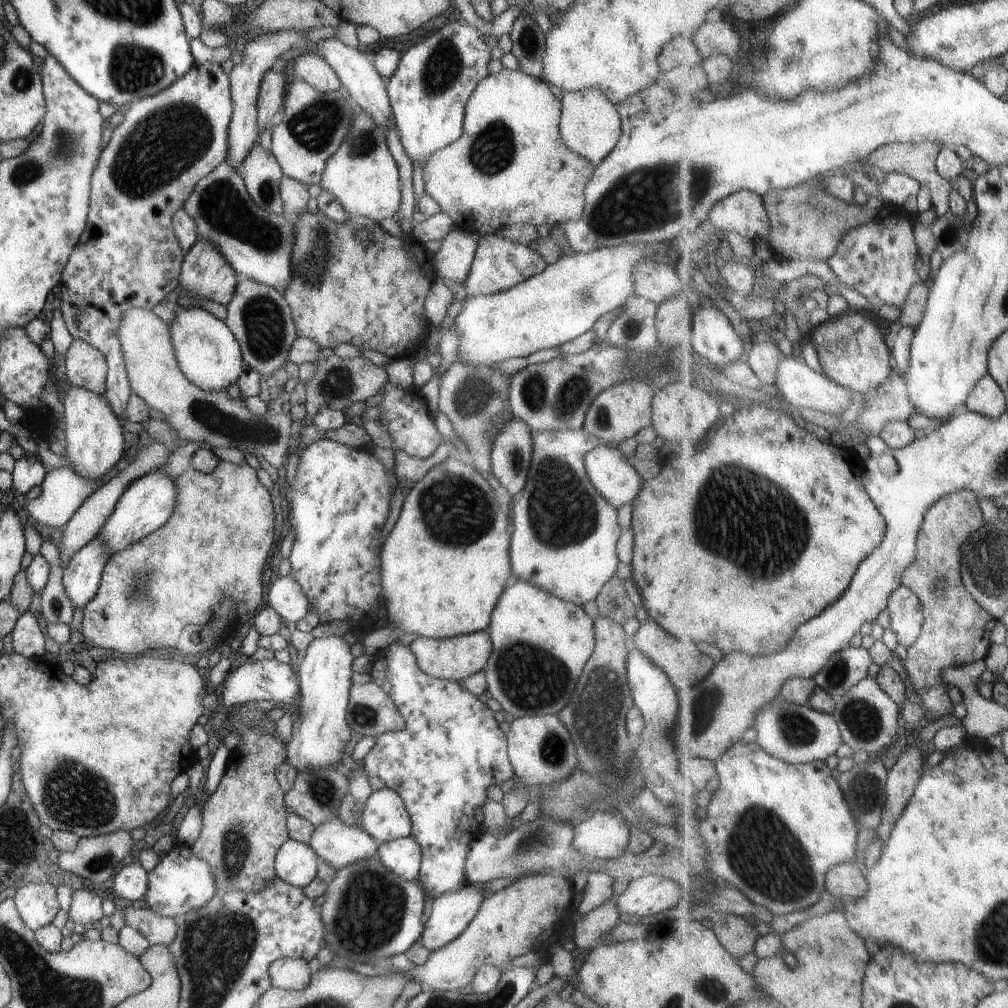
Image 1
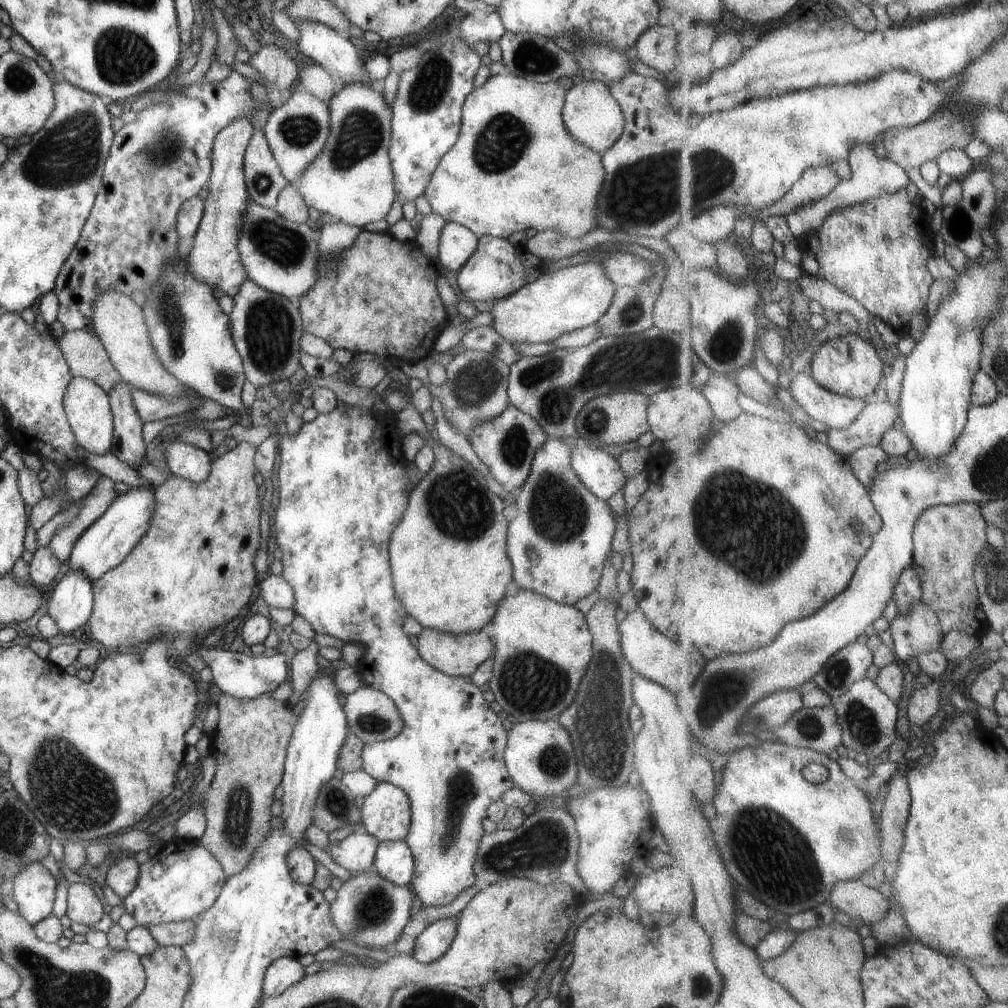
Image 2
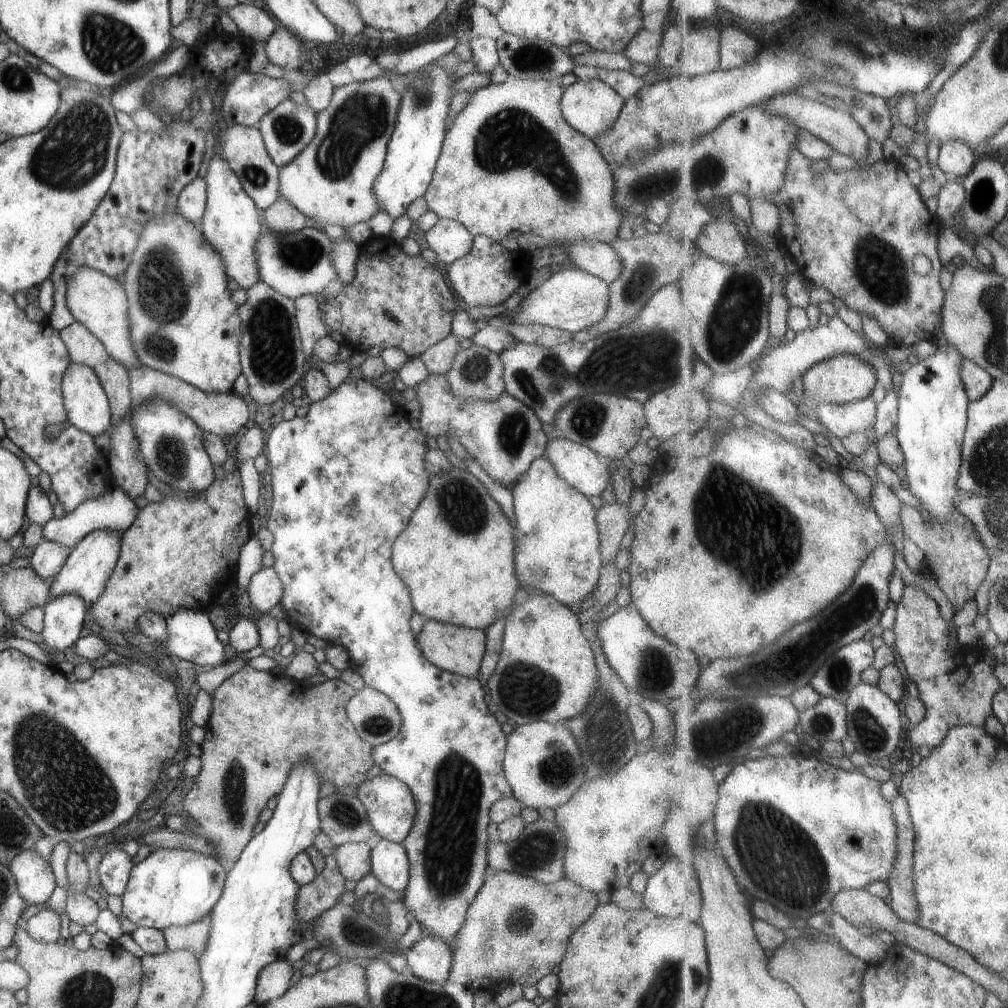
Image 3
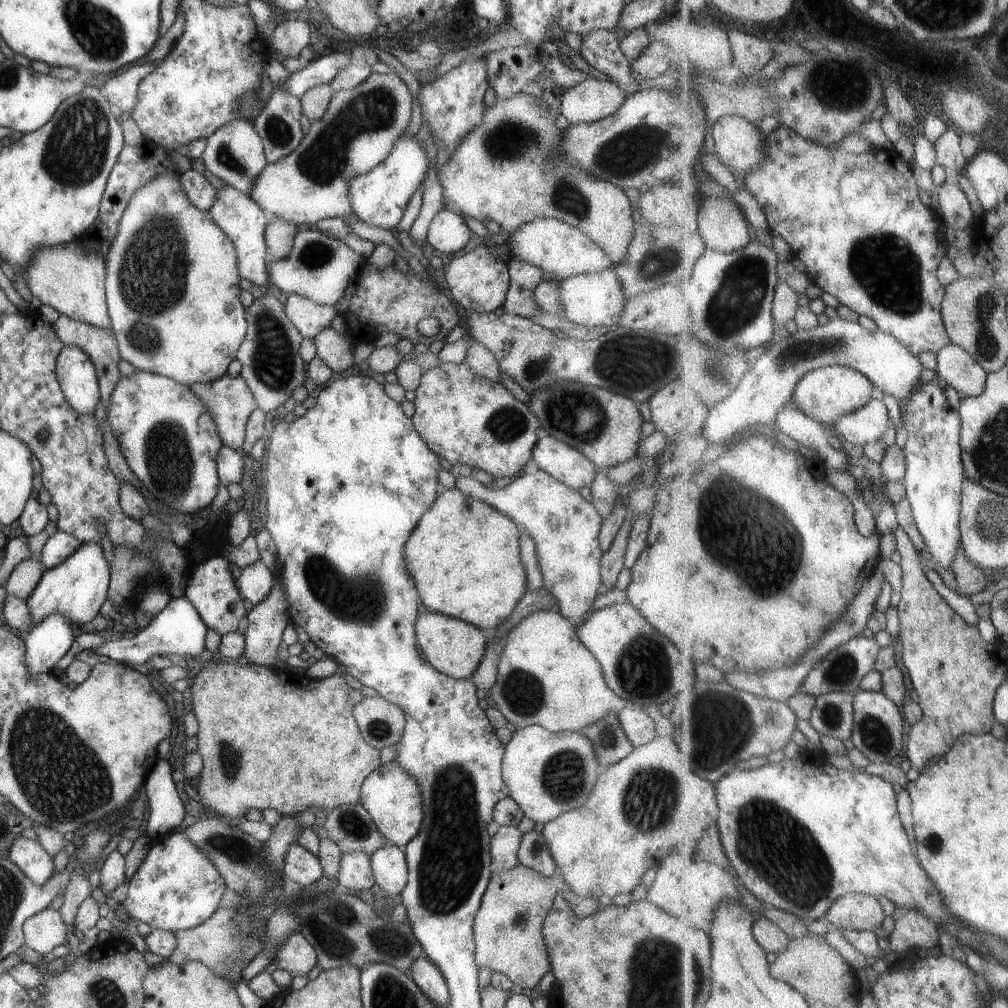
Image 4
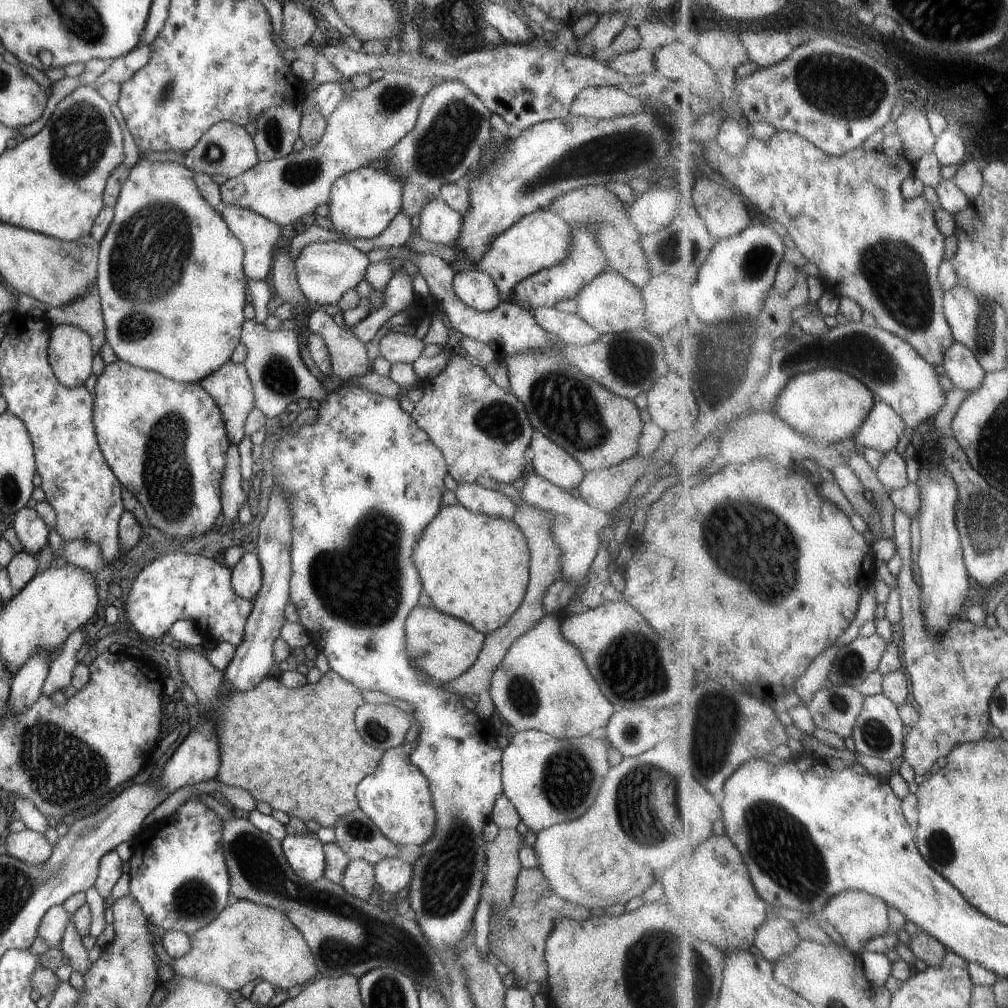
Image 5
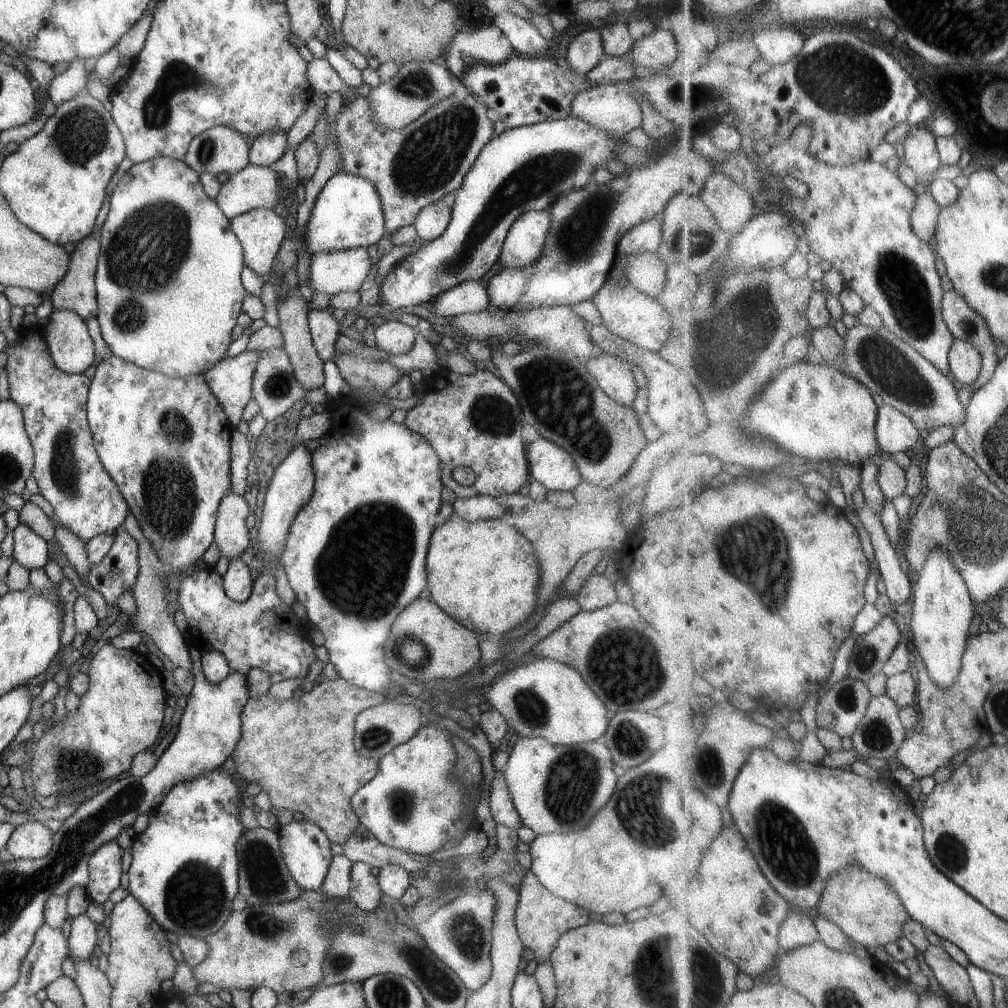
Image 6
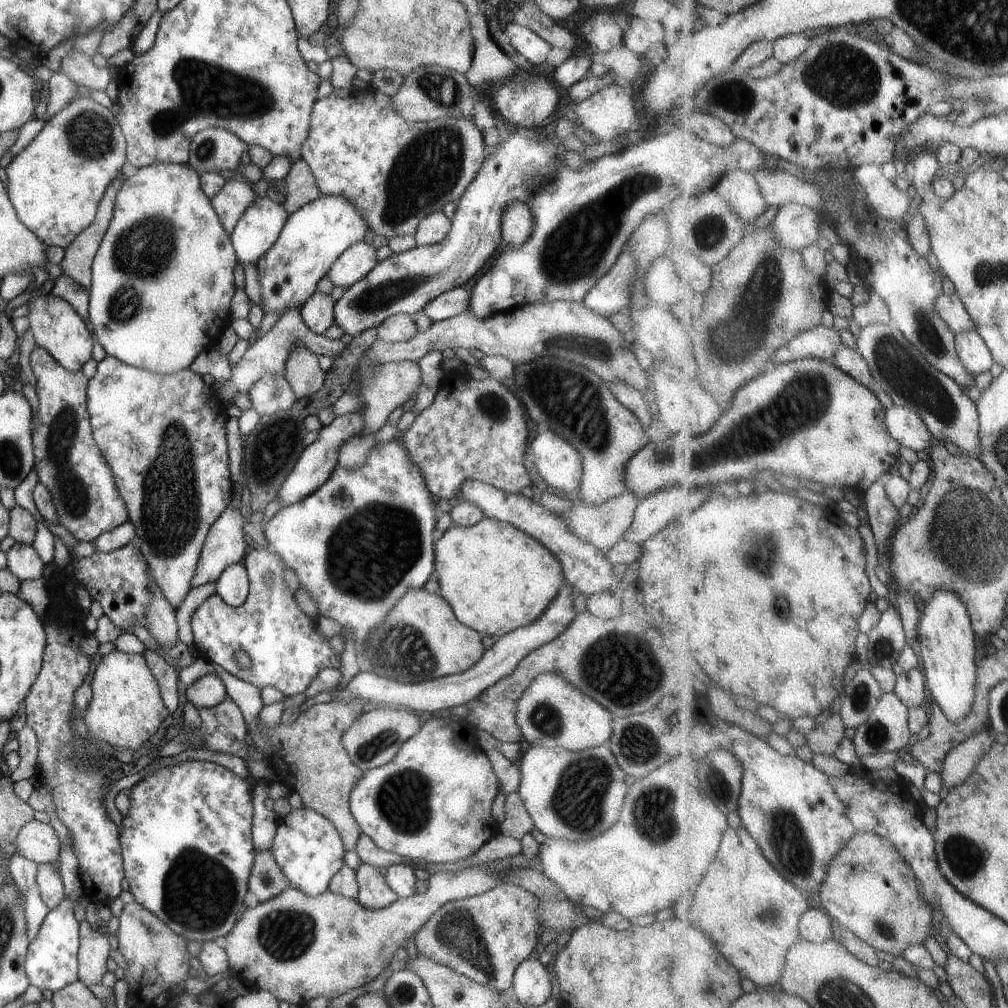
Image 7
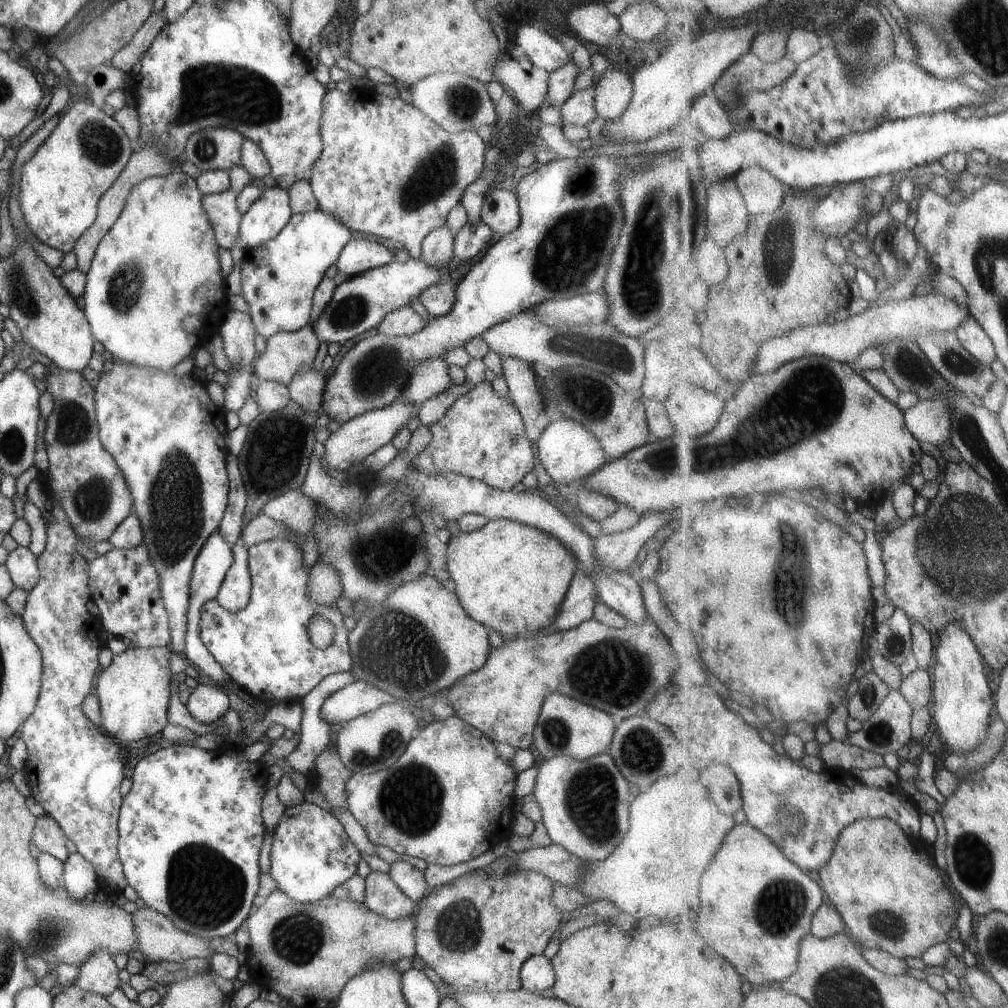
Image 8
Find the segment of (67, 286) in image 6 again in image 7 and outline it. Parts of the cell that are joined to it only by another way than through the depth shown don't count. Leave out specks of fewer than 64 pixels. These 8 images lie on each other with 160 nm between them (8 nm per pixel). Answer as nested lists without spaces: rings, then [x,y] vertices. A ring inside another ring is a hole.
[[[122,174],[122,177],[110,181],[98,202],[91,224],[76,234],[67,248],[64,248],[64,255],[59,263],[61,275],[65,275],[87,290],[90,285],[90,266],[93,257],[111,220],[117,191],[125,179]]]

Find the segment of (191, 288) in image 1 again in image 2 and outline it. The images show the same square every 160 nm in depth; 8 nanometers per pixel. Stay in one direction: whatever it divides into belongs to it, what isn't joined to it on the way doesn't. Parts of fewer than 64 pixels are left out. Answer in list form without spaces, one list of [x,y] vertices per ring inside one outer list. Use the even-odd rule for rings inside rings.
[[[244,113],[239,118],[233,118],[215,136],[211,150],[211,172],[206,182],[209,194],[205,198],[203,214],[193,238],[193,248],[185,258],[187,272],[195,280],[203,282],[212,291],[218,288],[223,296],[229,297],[235,296],[239,286],[248,279],[239,262],[237,238],[241,230],[241,214],[245,204],[250,202],[244,182],[243,156],[253,132],[255,129],[250,116]]]

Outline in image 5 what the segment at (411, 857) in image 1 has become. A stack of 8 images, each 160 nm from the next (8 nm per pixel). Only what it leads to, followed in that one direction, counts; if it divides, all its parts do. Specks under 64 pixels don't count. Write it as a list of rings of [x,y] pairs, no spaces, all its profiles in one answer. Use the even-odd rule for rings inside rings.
[[[400,857],[381,859],[373,868],[376,888],[391,894],[396,894],[407,887],[412,878],[412,866]]]

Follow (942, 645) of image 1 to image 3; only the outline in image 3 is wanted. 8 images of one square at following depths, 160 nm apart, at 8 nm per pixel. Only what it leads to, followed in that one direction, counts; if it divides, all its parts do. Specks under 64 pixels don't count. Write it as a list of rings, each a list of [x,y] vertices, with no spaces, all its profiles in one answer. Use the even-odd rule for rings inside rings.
[[[907,504],[902,505],[901,516],[904,534],[915,541],[915,544],[922,548],[924,554],[935,556],[937,561],[931,567],[931,577],[949,600],[953,613],[961,610],[971,598],[976,598],[979,587],[986,582],[992,558],[985,545],[982,544],[974,524],[966,516],[963,516],[957,506],[945,523],[939,523],[932,519],[926,522],[917,507]]]

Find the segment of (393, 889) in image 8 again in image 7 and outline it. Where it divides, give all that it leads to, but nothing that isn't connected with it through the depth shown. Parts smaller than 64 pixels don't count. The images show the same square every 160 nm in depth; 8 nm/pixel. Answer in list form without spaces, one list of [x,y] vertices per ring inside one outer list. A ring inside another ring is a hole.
[[[361,863],[355,872],[356,883],[358,884],[356,899],[365,908],[382,909],[398,897],[389,888],[379,870]]]

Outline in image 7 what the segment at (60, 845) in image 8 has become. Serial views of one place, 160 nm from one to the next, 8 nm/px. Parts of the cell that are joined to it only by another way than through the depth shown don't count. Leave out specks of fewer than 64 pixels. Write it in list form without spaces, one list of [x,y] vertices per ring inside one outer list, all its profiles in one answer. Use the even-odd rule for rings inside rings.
[[[31,819],[24,824],[16,834],[16,853],[33,862],[57,862],[60,853],[60,843],[50,823],[41,823]]]

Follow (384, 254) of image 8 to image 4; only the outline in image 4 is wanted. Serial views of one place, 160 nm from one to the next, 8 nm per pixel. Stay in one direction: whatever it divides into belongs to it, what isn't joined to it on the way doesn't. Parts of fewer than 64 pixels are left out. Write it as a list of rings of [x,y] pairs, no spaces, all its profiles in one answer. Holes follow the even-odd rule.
[[[306,229],[293,237],[292,247],[285,258],[269,262],[268,280],[281,292],[295,293],[317,304],[333,306],[363,262],[364,257],[330,234]]]

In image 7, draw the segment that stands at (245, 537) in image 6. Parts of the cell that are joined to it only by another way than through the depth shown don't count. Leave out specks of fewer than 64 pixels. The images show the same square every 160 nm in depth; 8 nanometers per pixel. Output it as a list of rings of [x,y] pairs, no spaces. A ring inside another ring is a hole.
[[[228,506],[211,523],[207,531],[204,543],[202,544],[200,555],[190,580],[192,587],[201,586],[208,582],[215,582],[217,577],[223,572],[227,565],[243,560],[249,545],[243,541],[244,533],[241,531],[242,524],[247,521],[237,509],[230,509]]]

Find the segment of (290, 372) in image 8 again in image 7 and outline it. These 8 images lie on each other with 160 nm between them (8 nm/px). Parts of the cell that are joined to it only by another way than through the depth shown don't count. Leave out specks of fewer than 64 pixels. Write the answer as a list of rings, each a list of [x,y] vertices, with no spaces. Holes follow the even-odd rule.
[[[300,308],[299,309],[287,309],[273,324],[269,331],[262,338],[257,339],[248,345],[243,354],[241,360],[230,368],[230,378],[227,380],[221,388],[215,381],[211,387],[215,390],[215,394],[222,400],[224,404],[232,402],[232,396],[235,393],[247,393],[251,388],[251,385],[259,380],[264,374],[283,374],[284,364],[290,350],[295,348],[297,344],[303,345],[309,352],[316,354],[317,356],[323,355],[326,357],[336,358],[341,354],[341,351],[346,347],[341,344],[339,339],[329,340],[323,335],[315,334],[308,329],[303,322]]]

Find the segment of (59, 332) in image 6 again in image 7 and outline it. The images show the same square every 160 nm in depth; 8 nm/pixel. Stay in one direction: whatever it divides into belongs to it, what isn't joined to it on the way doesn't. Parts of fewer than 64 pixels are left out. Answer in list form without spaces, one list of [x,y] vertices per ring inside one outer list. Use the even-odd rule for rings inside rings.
[[[47,293],[30,298],[26,302],[28,329],[34,338],[34,344],[44,348],[65,370],[77,372],[90,358],[93,338],[87,331],[83,319],[66,301]]]

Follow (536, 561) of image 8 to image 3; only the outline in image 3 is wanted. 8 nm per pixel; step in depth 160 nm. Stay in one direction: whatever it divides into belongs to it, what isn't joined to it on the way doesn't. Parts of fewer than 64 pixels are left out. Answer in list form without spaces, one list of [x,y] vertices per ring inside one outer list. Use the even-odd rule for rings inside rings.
[[[451,467],[439,475],[431,476],[425,489],[423,498],[417,504],[417,508],[411,514],[405,530],[397,536],[397,540],[391,546],[391,564],[393,572],[399,576],[403,586],[409,592],[409,600],[414,612],[424,619],[436,620],[440,623],[452,624],[470,629],[483,629],[489,626],[497,615],[501,614],[505,608],[513,606],[513,594],[520,586],[516,579],[514,569],[514,532],[509,525],[508,519],[503,514],[502,508],[489,496],[486,488],[467,470],[459,470],[457,467]]]

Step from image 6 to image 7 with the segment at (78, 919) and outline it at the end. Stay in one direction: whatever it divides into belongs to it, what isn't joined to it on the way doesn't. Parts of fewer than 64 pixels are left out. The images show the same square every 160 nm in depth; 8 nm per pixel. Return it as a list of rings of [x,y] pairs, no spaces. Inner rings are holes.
[[[87,921],[78,926],[77,974],[86,987],[99,983],[107,971],[105,962],[109,958],[109,943],[102,928],[93,928]]]

